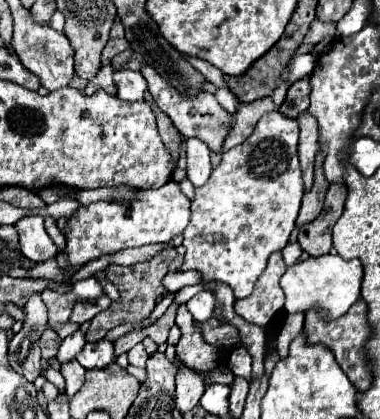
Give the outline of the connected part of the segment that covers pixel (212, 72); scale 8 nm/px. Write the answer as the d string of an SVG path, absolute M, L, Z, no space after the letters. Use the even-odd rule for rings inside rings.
M188 57L188 59L190 59L190 63L192 63L212 85L226 85L226 83L222 81L222 73L220 73L216 67L212 67L212 65L208 65L206 61L196 59L196 57Z

